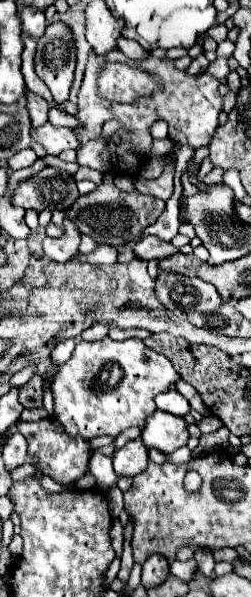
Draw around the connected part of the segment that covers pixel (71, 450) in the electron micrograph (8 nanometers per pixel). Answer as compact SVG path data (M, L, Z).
M42 419L36 423L18 421L18 431L28 441L28 457L36 459L44 471L44 475L50 475L54 481L70 485L78 481L88 471L88 459L90 459L90 445L84 439L74 439L64 433L64 427L56 419Z

